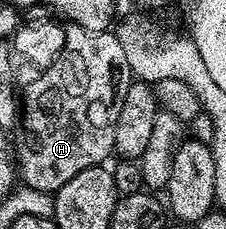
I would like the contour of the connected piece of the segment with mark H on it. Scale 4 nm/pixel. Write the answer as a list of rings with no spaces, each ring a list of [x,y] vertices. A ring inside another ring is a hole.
[[[73,24],[67,25],[66,39],[64,40],[63,51],[60,52],[58,59],[48,68],[43,69],[38,75],[26,86],[26,95],[20,98],[20,126],[26,131],[22,134],[22,143],[16,146],[16,174],[19,179],[27,187],[38,189],[42,193],[53,195],[64,184],[68,184],[68,180],[72,180],[72,176],[77,176],[80,172],[84,172],[84,168],[92,168],[93,166],[103,165],[109,154],[115,153],[114,137],[116,136],[116,116],[120,116],[120,104],[124,104],[124,92],[128,92],[132,81],[132,73],[128,66],[127,57],[124,56],[123,45],[117,40],[117,36],[113,29],[101,30],[100,32],[92,32],[83,26]]]

